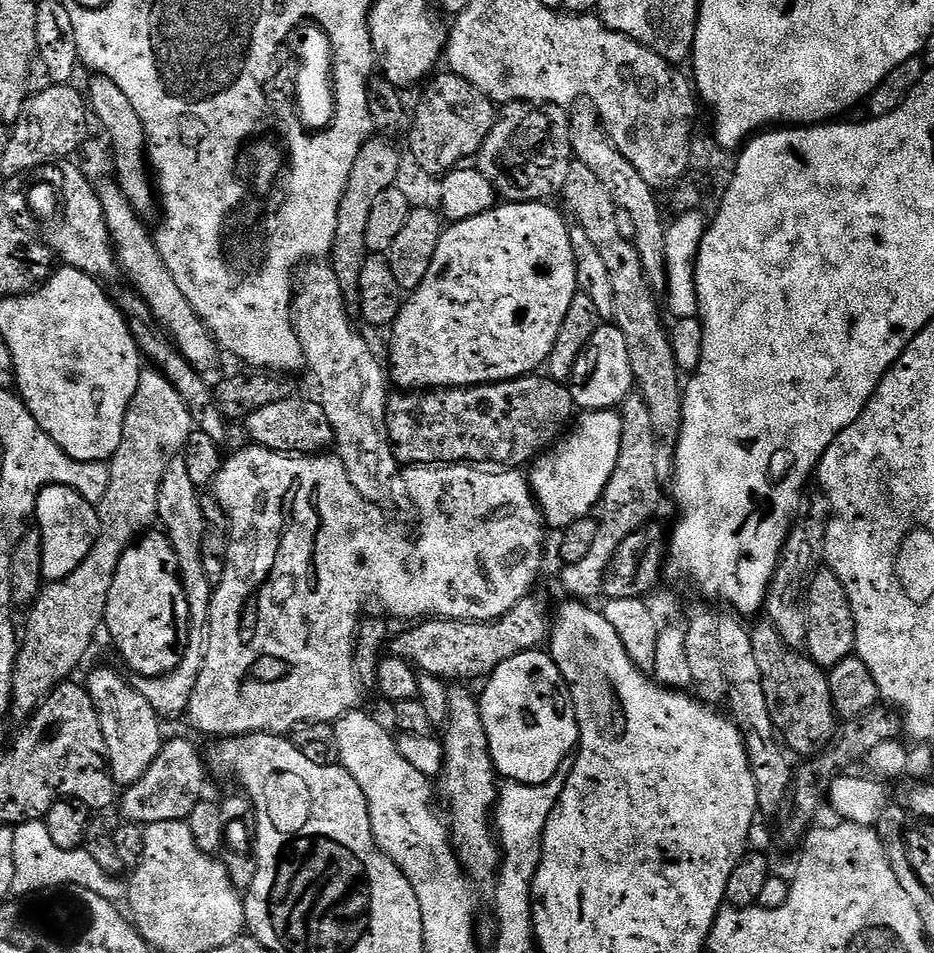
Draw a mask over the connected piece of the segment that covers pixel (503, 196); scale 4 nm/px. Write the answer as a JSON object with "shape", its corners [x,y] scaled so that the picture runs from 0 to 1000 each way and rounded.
{"shape":[[[556,105],[549,109],[541,109],[534,114],[529,132],[512,161],[514,180],[527,192],[532,207],[536,211],[549,214],[569,214],[582,212],[594,204],[603,203],[606,183],[610,183],[610,174],[615,170],[610,153],[609,119],[599,109],[566,109],[564,105]]]}

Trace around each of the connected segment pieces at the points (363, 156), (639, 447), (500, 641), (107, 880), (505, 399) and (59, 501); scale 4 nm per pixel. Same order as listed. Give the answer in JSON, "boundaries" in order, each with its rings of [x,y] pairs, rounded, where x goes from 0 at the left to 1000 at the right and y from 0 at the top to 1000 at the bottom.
{"boundaries":[[[[399,142],[388,153],[388,157],[383,157],[383,166],[379,166],[379,174],[375,174],[375,187],[370,187],[370,199],[362,212],[362,237],[358,241],[353,279],[358,283],[358,292],[362,292],[368,314],[373,317],[385,314],[383,292],[388,289],[388,275],[396,268],[392,254],[396,220],[400,220],[405,204],[409,204],[409,199],[418,199],[428,185],[427,157],[406,142]]],[[[683,413],[671,416],[662,429],[666,439],[666,468],[662,468],[662,485],[653,506],[647,511],[647,519],[640,530],[640,560],[634,575],[618,592],[604,592],[600,600],[600,613],[609,626],[622,632],[633,631],[633,625],[642,625],[647,615],[647,599],[657,586],[657,577],[675,565],[684,554],[699,545],[707,529],[709,506],[700,486],[700,446],[696,443],[696,430]]],[[[570,629],[557,630],[532,651],[506,653],[474,648],[455,650],[438,658],[441,660],[430,664],[425,672],[423,668],[419,673],[419,687],[428,688],[451,706],[467,709],[476,716],[501,716],[497,714],[510,714],[513,709],[521,711],[530,701],[537,699],[537,695],[550,690],[550,686],[577,681],[581,677],[578,675],[588,671],[588,643],[582,643],[581,636]]],[[[29,860],[18,866],[15,875],[13,940],[19,942],[41,934],[64,931],[67,928],[88,930],[120,948],[132,945],[136,941],[136,927],[132,922],[111,915],[92,891],[73,893],[59,887],[58,879],[54,878],[46,860]]],[[[571,392],[532,403],[509,403],[502,407],[421,410],[413,422],[413,451],[420,466],[420,478],[428,489],[509,487],[548,493],[588,473],[605,456],[613,440],[612,432],[612,409],[607,402],[593,399],[586,392]]],[[[51,508],[39,524],[36,550],[45,569],[46,604],[50,612],[56,612],[73,605],[95,583],[107,559],[107,538],[102,530],[92,527],[76,509]]]]}

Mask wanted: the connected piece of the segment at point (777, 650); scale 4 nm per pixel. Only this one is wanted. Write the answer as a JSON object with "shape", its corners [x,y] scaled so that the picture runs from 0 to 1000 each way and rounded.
{"shape":[[[821,648],[815,650],[815,655],[805,655],[803,662],[807,674],[807,687],[816,707],[816,725],[820,728],[820,742],[824,745],[824,753],[831,763],[831,771],[835,773],[845,790],[861,793],[857,795],[873,795],[885,785],[887,780],[895,770],[897,752],[893,745],[893,737],[889,732],[889,716],[883,702],[878,701],[860,683],[842,678],[837,665]]]}

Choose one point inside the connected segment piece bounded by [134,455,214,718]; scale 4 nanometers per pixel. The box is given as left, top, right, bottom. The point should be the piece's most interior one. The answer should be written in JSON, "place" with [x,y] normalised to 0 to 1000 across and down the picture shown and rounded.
{"place":[193,540]}

